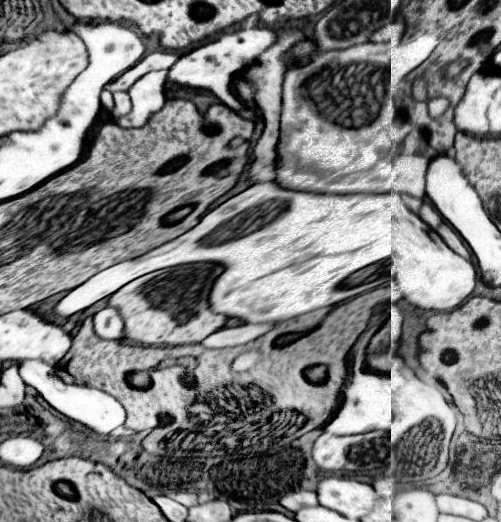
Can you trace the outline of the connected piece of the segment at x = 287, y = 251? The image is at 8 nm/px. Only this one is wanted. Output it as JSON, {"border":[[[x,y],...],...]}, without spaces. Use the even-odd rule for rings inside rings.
{"border":[[[263,182],[213,208],[199,220],[197,226],[175,240],[139,258],[125,260],[97,272],[77,288],[69,290],[69,294],[57,304],[55,314],[67,318],[81,312],[145,272],[165,266],[179,266],[185,262],[217,262],[225,270],[211,288],[211,310],[217,314],[227,314],[229,318],[241,318],[243,322],[283,322],[311,310],[329,308],[343,302],[343,296],[335,294],[341,282],[349,274],[389,256],[389,272],[393,274],[399,292],[417,308],[449,312],[461,306],[475,288],[473,262],[455,254],[433,228],[401,204],[399,194],[331,196],[291,192],[279,188],[275,182]],[[269,198],[285,202],[287,208],[267,226],[227,242],[211,244],[211,240],[203,240],[211,234],[211,230],[217,230],[243,210],[261,206]],[[391,242],[395,243],[395,252]]]}

